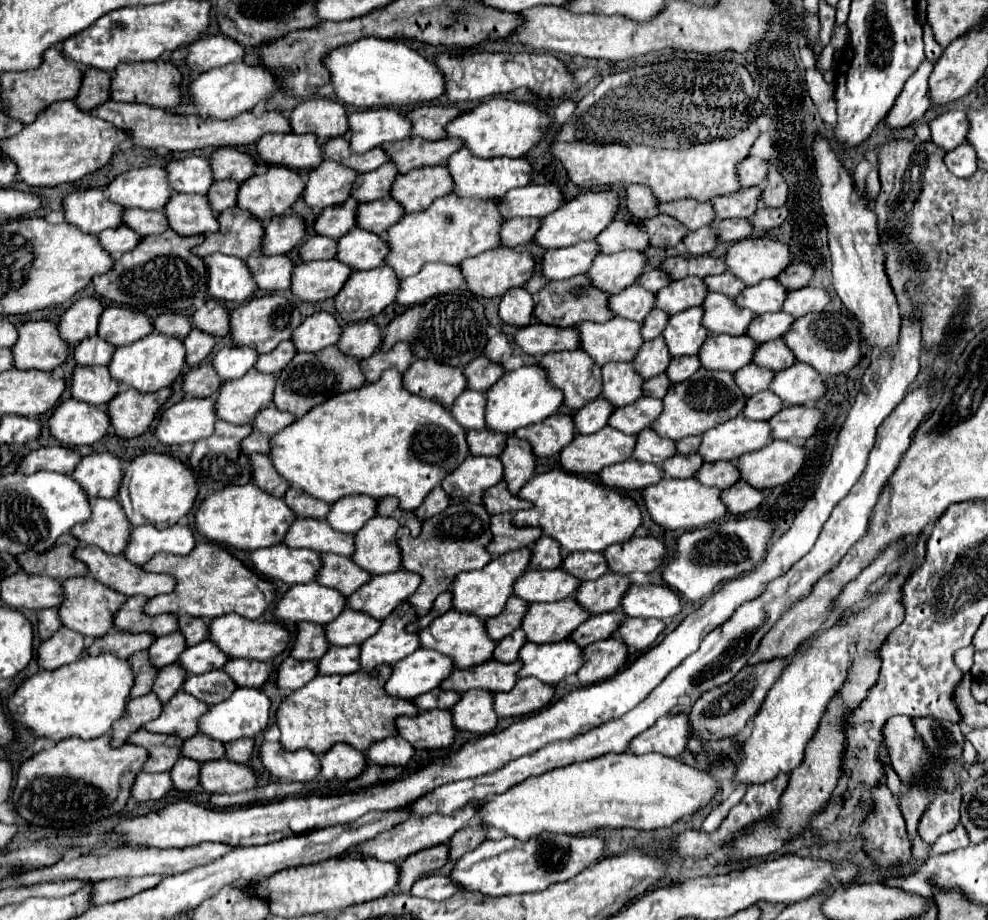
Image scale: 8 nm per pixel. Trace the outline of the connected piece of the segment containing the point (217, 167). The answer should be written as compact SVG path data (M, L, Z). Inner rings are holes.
M220 148L210 158L214 166L214 178L230 178L238 180L240 184L246 182L256 172L256 160L236 148Z

